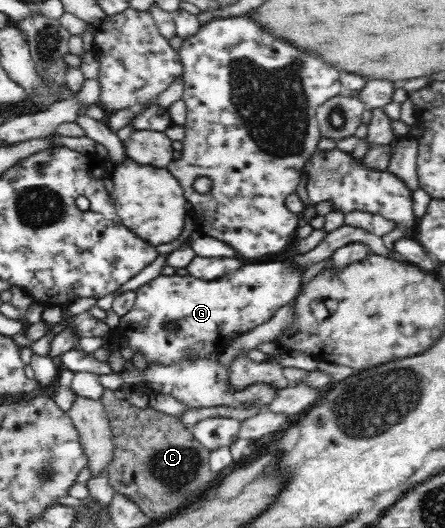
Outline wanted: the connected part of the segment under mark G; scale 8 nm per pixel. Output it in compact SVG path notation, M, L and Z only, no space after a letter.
M277 262L247 263L236 273L220 280L204 281L192 276L159 275L148 283L135 289L137 297L134 307L118 317L118 325L112 329L118 340L128 343L133 353L142 352L148 360L158 362L176 362L184 357L184 352L195 353L198 356L212 356L220 354L224 347L235 339L240 332L251 331L258 325L270 321L274 313L290 303L298 295L302 283L302 273L293 273L289 265Z

